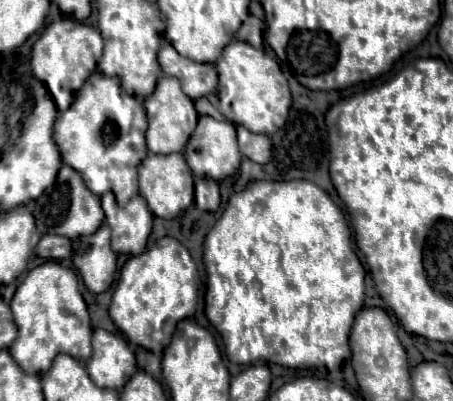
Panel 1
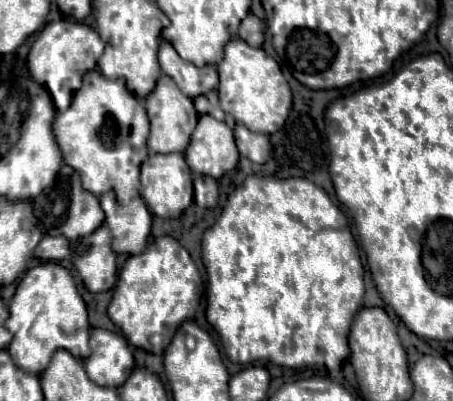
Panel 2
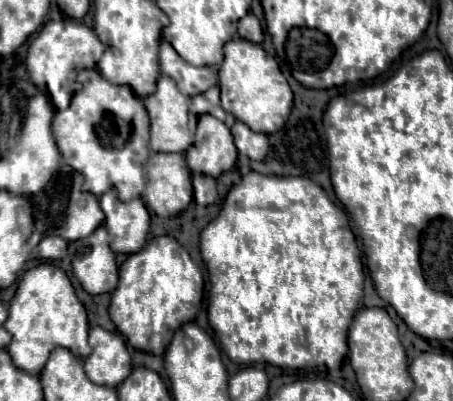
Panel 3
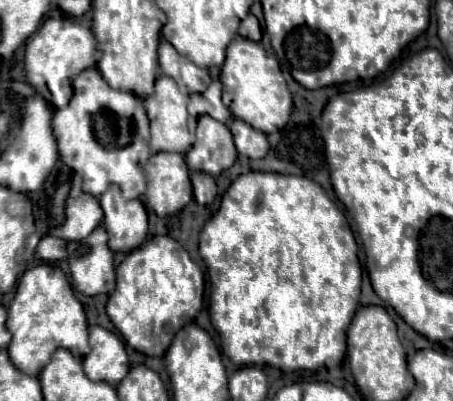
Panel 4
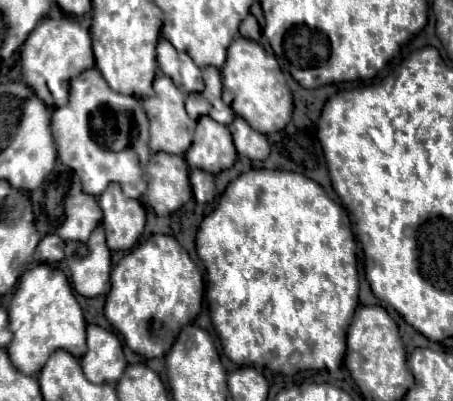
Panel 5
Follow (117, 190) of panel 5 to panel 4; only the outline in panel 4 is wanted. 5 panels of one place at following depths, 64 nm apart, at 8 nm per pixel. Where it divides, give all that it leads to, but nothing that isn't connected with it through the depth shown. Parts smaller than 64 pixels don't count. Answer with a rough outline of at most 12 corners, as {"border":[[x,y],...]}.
{"border":[[118,186],[100,196],[108,246],[130,252],[148,232],[146,208]]}

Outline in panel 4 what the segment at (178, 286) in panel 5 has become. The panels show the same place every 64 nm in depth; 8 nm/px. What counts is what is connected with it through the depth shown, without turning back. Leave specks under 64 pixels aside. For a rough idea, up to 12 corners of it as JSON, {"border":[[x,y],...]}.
{"border":[[170,236],[116,268],[106,314],[164,356],[200,312],[204,274]]}

